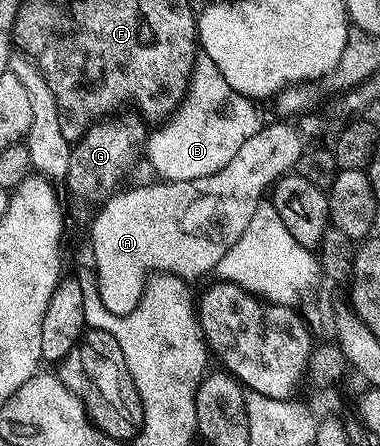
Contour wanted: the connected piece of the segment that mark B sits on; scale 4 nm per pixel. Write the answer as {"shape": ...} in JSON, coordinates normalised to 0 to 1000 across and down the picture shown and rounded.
{"shape":[[[539,123],[511,130],[511,157],[479,233],[447,256],[434,276],[392,300],[379,343],[429,408],[463,397],[529,401],[579,383],[621,339],[684,287],[679,244],[666,224],[600,195],[600,177],[579,168],[579,150]]]}

